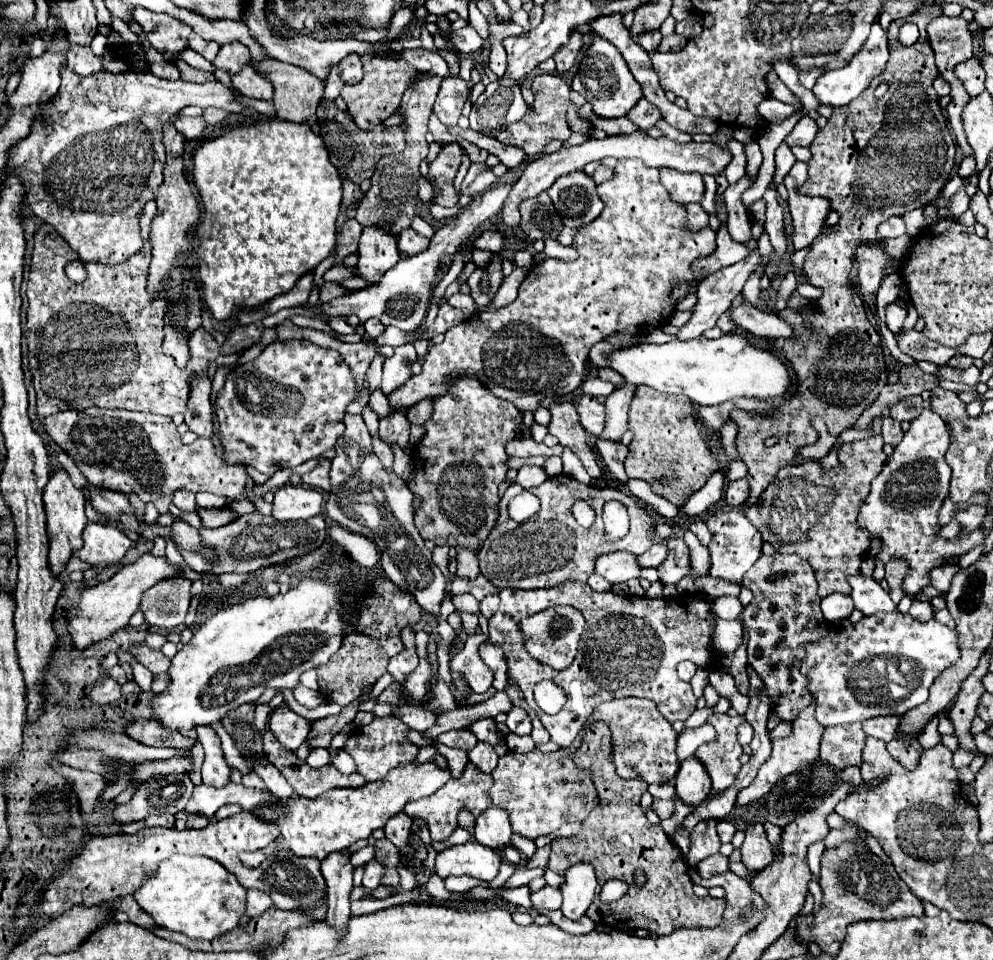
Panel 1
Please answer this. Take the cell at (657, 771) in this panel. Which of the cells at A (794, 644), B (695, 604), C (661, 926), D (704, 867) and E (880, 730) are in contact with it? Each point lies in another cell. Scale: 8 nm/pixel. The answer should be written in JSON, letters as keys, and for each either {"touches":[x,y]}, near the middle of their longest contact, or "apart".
{"A":"apart","B":{"touches":[637,697]},"C":{"touches":[612,753]},"D":"apart","E":"apart"}

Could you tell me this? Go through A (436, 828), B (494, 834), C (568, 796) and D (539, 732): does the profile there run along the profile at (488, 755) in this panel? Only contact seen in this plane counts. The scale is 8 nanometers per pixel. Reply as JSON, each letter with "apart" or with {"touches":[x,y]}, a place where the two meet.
{"A":{"touches":[479,768]},"B":"apart","C":{"touches":[496,765]},"D":"apart"}

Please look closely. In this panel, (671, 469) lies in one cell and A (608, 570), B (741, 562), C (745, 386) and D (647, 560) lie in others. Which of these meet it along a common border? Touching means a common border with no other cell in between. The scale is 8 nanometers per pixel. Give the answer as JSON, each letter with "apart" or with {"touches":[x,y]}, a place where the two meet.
{"A":"apart","B":"apart","C":{"touches":[669,393]},"D":"apart"}

